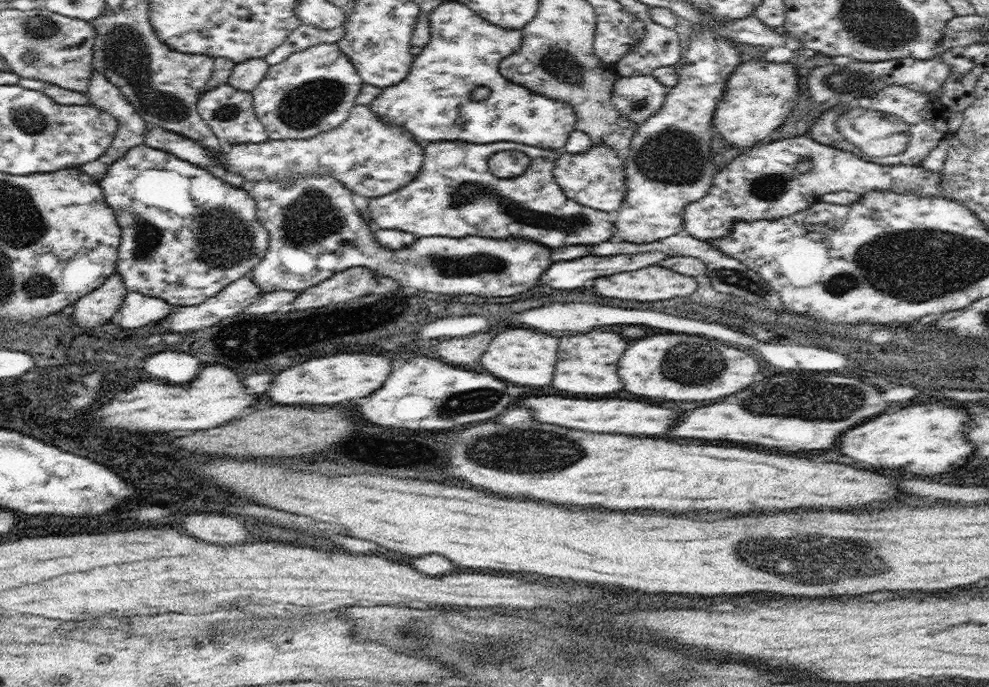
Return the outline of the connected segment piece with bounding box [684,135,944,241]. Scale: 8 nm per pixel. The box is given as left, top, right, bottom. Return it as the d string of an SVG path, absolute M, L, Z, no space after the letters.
M784 136L757 144L719 170L712 177L708 193L684 207L684 233L705 241L724 238L738 221L782 219L810 208L829 192L866 194L868 190L886 190L944 196L940 177L942 172L930 172L921 165L876 164L872 160L858 158L852 152L820 144L811 136Z

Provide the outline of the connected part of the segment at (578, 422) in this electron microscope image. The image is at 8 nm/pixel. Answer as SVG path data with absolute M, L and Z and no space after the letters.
M526 396L522 398L520 406L528 408L532 412L534 420L548 422L548 424L560 424L584 432L602 432L602 434L664 434L668 428L676 422L680 412L668 410L662 406L652 406L646 402L634 402L634 400L580 400L580 398L562 398L562 396Z

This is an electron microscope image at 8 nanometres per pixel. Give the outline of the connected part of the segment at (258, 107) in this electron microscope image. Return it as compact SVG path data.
M323 43L294 52L286 60L271 65L264 79L251 93L255 116L264 125L269 139L309 139L318 133L339 127L350 115L363 86L360 74L337 44Z

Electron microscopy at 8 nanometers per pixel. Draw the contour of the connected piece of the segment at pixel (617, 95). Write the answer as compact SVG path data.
M652 75L620 77L612 90L612 103L639 126L662 107L666 99L664 87Z

